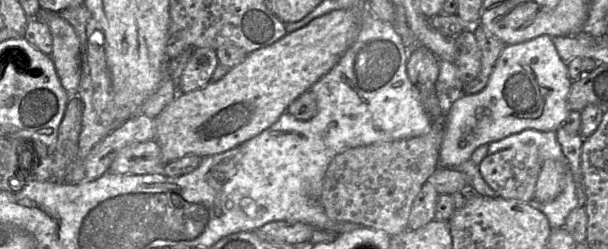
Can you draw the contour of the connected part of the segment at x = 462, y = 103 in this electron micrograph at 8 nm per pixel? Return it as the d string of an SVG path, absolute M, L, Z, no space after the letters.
M549 35L507 45L500 54L485 88L476 94L462 94L445 114L445 127L439 153L440 168L456 168L473 152L511 134L526 129L556 131L570 110L567 106L572 80Z

